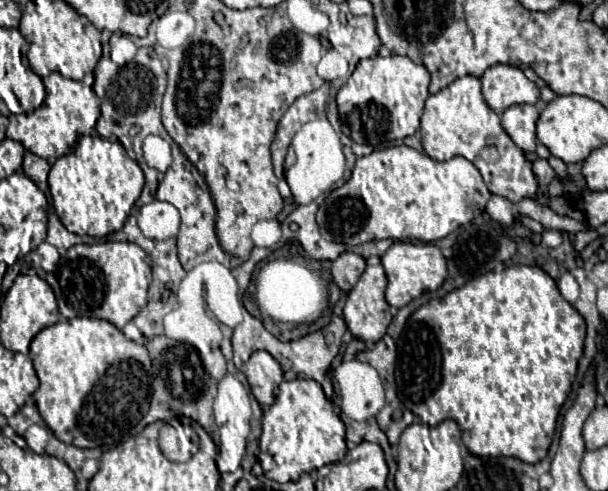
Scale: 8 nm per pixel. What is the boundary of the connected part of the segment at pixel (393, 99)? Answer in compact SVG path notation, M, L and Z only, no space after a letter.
M389 55L359 61L349 81L337 93L341 121L347 123L355 143L367 143L373 149L385 149L387 143L405 139L419 129L419 119L429 97L429 73L409 57Z

